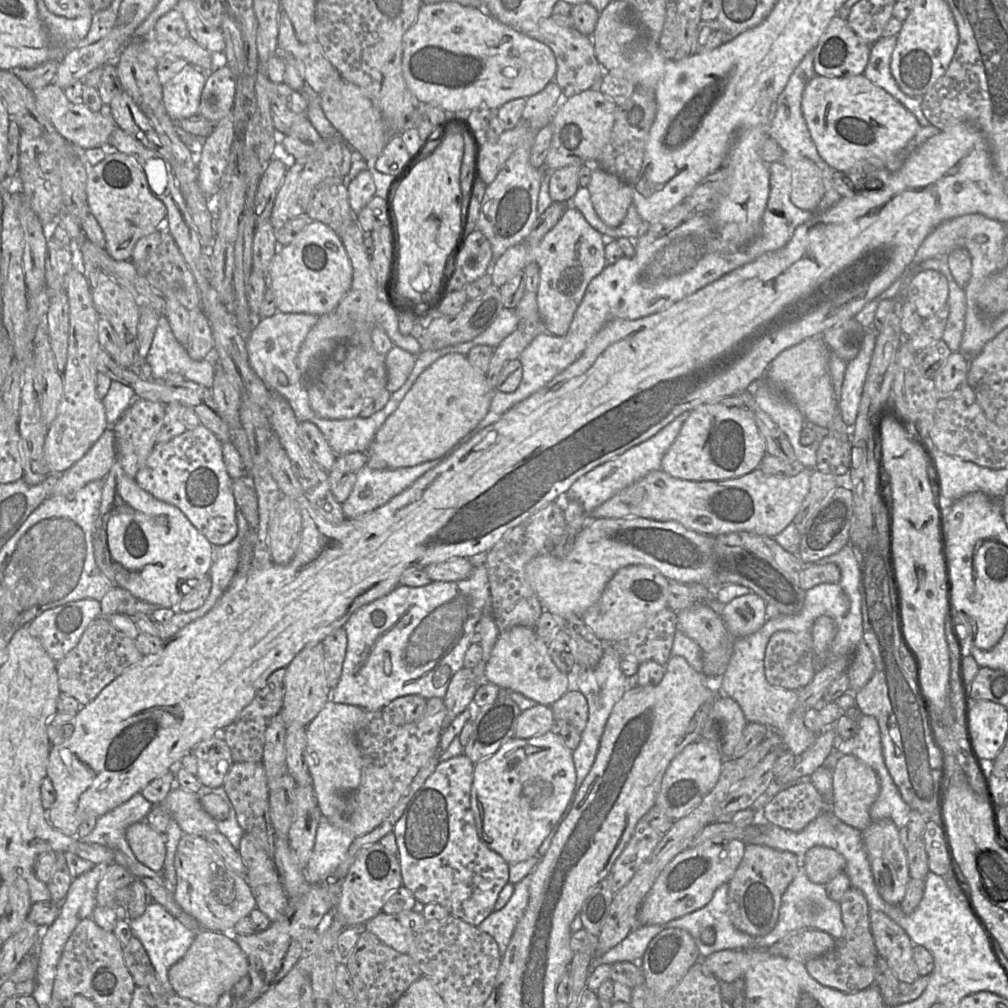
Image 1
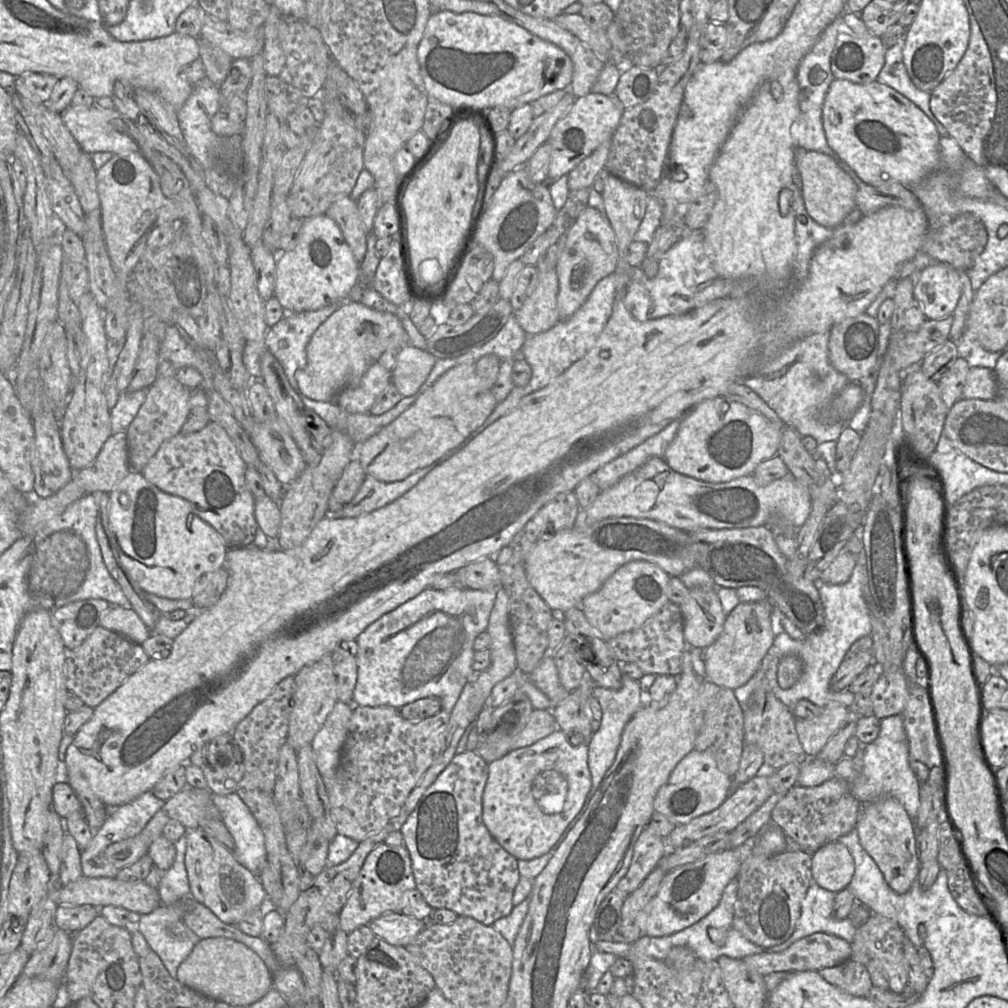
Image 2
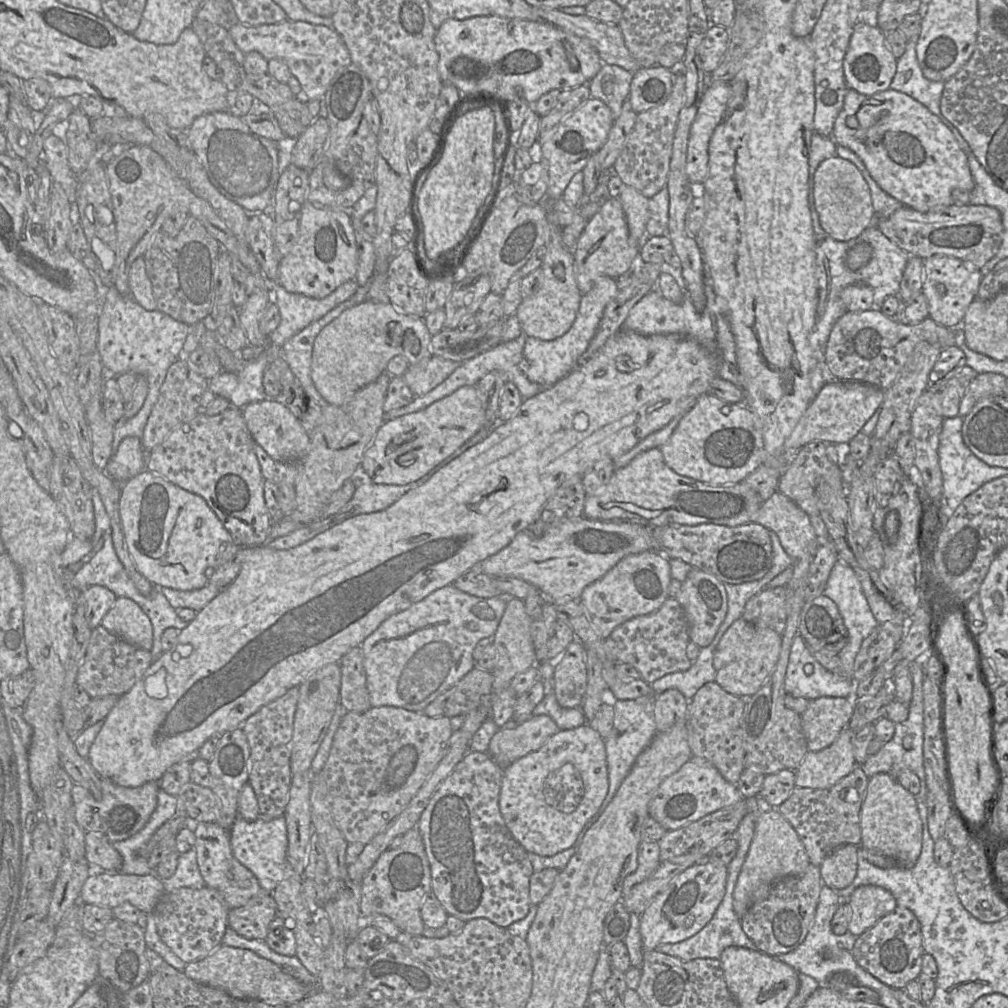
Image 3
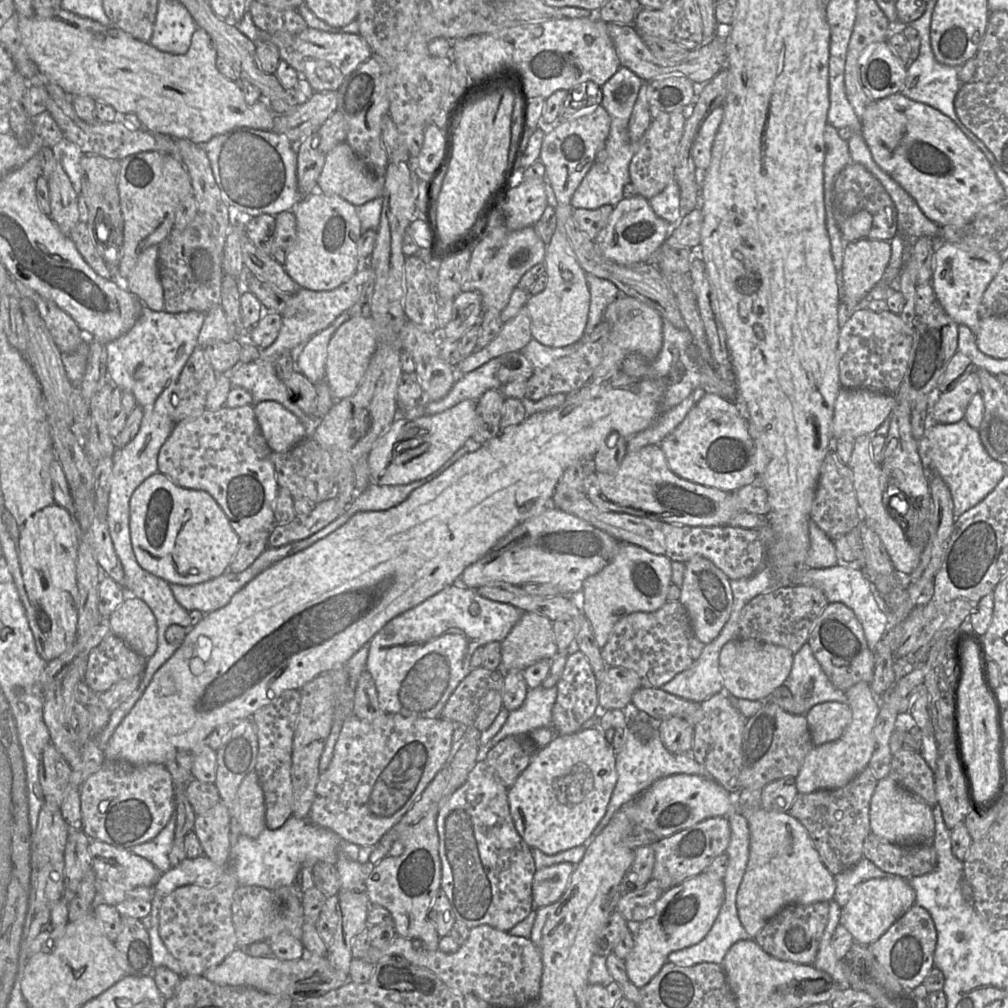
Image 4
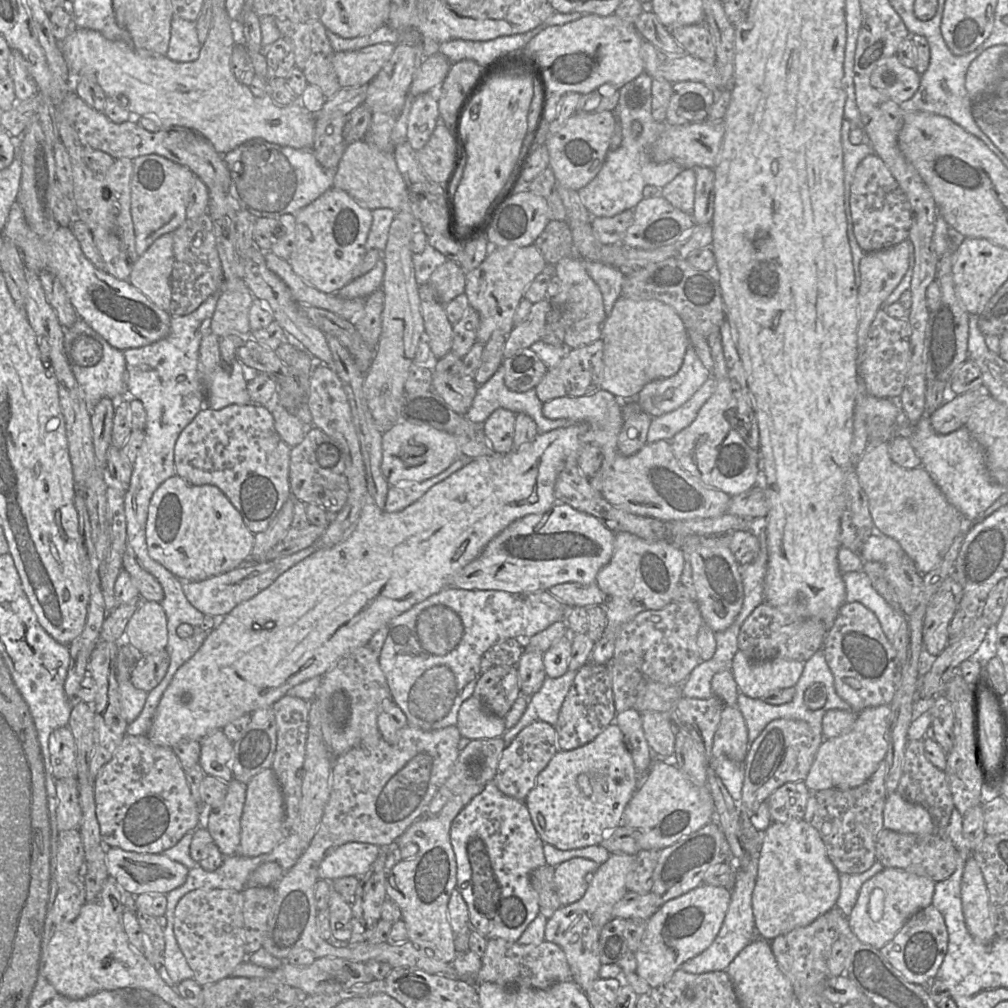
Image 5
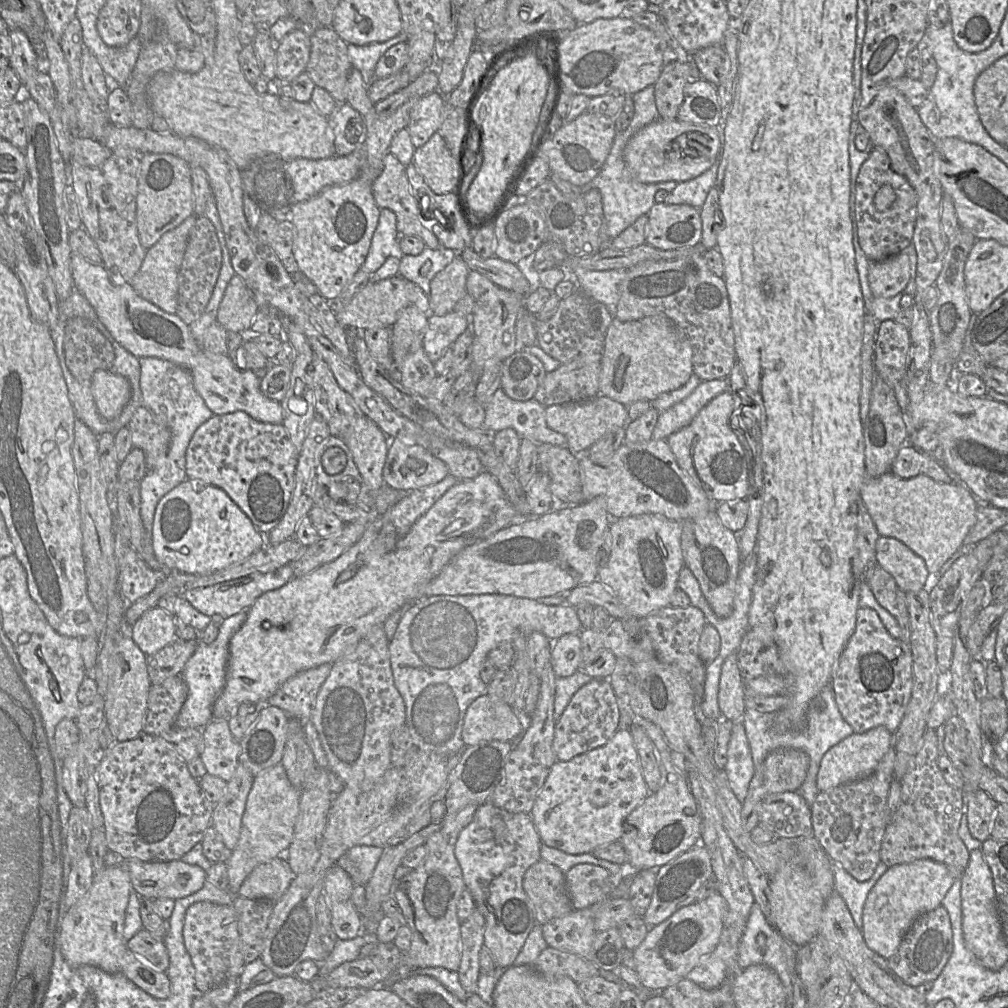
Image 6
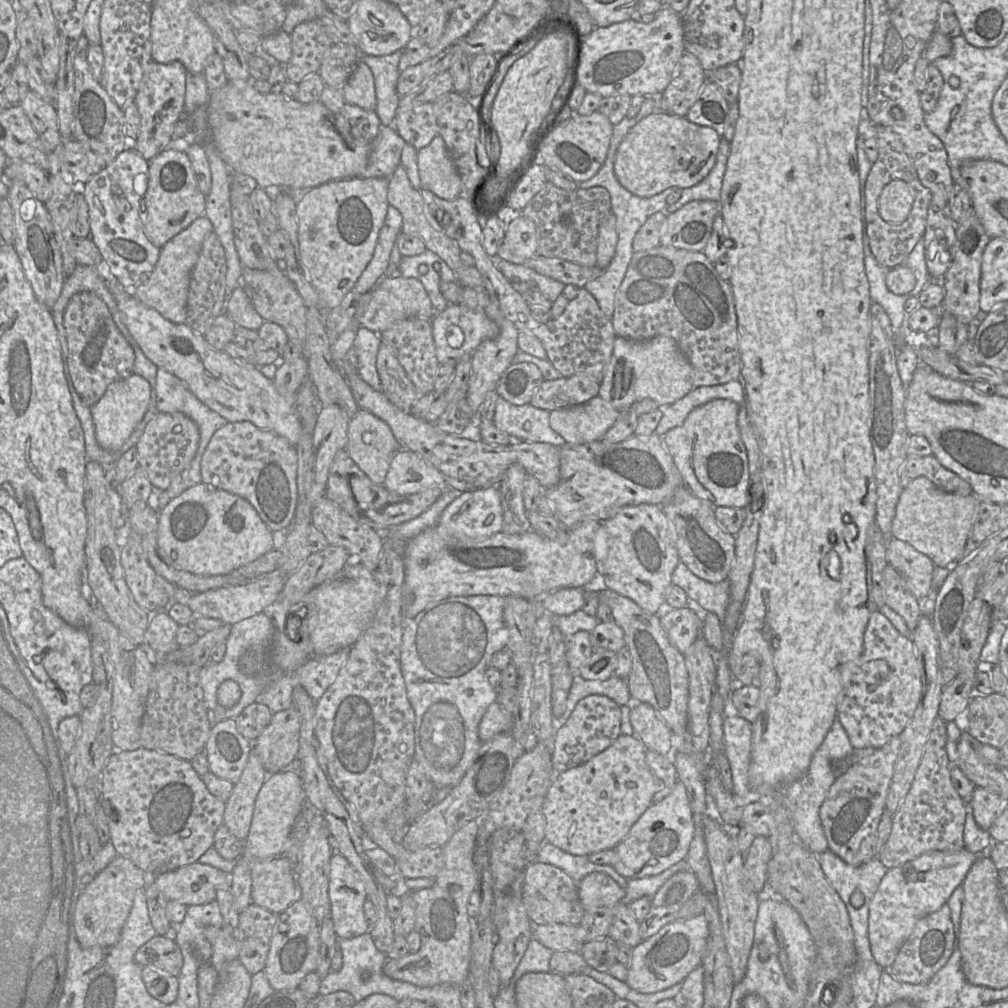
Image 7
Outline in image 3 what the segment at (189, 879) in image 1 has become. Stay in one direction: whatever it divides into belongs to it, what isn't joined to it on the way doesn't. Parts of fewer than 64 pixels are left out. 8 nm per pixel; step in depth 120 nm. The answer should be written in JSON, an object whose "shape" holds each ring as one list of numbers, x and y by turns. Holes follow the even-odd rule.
{"shape":[[207,822,195,823,192,829,195,836,193,849,205,886,216,889,223,896,229,910,244,906,254,896,266,892,253,873,234,857,228,830,216,823]]}

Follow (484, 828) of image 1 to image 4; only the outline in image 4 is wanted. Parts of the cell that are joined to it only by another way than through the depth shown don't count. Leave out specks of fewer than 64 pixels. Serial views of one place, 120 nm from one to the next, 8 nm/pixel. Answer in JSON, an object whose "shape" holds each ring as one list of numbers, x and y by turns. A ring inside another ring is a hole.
{"shape":[[598,724,592,728,582,729,573,734,555,735,547,746,538,750,529,766,520,774,514,785,508,789,510,814,514,821,517,832,531,849,539,849,547,855,555,855,576,846,585,844,593,834,601,819,604,817,617,780,618,773,616,769,616,751,607,741,605,733,598,726]]}

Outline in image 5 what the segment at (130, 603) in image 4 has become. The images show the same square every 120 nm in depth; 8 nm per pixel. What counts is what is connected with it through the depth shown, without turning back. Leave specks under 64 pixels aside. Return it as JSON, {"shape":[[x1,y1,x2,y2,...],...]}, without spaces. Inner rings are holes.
{"shape":[[141,600,125,627,123,643,144,655,164,650,167,641,167,617,161,604]]}

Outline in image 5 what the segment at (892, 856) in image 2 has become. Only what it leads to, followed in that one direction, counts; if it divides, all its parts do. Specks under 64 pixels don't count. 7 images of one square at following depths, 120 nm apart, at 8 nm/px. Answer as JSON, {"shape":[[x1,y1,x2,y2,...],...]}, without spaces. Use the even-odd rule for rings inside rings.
{"shape":[[894,792,886,798,883,827,903,834,926,835,932,832,933,822,924,807,908,802,898,792]]}

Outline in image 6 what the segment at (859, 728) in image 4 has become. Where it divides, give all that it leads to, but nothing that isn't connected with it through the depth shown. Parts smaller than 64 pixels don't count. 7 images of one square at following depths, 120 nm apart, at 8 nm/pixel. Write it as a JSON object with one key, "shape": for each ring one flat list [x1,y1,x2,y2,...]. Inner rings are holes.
{"shape":[[883,726,851,734,824,754,817,774,819,791,827,791,871,775,892,746,893,735]]}

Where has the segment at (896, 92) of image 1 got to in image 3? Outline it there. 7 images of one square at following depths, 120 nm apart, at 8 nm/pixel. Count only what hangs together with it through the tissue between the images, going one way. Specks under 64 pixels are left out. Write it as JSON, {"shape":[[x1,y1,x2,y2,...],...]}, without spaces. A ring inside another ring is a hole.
{"shape":[[915,34,907,41,904,54,897,59,897,72,890,88,914,98,939,118,943,116,940,101,945,82,932,81,923,75,915,49,918,37,919,34]]}

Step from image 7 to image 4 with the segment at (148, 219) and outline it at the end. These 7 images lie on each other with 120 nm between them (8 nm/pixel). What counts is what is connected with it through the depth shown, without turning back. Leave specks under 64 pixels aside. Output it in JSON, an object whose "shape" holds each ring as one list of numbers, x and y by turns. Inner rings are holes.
{"shape":[[146,151,120,160,117,188,124,222,122,250,119,251,118,274,123,278,127,278,134,269,140,254,148,247,161,243,173,230,176,209,183,198,192,194,192,186,185,167,173,156,156,151]]}

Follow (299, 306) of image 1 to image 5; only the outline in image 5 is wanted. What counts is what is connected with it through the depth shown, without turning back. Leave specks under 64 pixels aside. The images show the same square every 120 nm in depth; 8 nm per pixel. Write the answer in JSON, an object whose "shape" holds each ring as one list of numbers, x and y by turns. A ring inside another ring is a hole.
{"shape":[[331,188,295,216,295,245,288,263,293,271,310,285,325,294,337,293,353,279,355,269,366,253,366,240,372,224,372,212,361,207,345,191]]}

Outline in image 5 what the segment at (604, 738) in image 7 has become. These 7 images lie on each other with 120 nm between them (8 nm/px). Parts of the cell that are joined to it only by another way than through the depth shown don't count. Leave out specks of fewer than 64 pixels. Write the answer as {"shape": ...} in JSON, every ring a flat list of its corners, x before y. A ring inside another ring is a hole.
{"shape":[[588,661,576,671,559,710,554,725,558,750,573,750,591,742,609,725,614,724,616,714,609,671,605,665]]}

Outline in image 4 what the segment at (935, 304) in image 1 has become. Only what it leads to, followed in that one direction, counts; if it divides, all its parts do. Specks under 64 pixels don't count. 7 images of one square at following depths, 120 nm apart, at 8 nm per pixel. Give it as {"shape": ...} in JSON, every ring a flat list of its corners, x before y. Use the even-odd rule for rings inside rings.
{"shape":[[942,241,935,252,934,271,931,278,936,301,958,324,966,325,976,334,979,330,979,306,984,292,999,272,1003,260,1000,253,981,248,961,248]]}

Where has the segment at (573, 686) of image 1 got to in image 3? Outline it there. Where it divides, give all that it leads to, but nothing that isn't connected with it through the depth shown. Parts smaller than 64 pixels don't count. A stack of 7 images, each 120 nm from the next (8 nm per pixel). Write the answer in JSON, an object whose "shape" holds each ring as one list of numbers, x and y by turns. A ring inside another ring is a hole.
{"shape":[[608,689,603,692,603,696,605,697,603,702,611,704,614,708,614,720,612,733,605,739,609,789,598,813,602,813,605,810,622,781,628,775,638,755,650,744,654,736,658,733,653,714,653,697,642,696,631,700,618,700]]}

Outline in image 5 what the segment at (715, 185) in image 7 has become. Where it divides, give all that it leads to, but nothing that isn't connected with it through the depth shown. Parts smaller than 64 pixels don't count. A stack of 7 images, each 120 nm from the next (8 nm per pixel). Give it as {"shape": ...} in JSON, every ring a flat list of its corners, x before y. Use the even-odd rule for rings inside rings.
{"shape":[[693,169,681,172,662,188,661,197,675,208,692,215,694,209,696,177]]}

